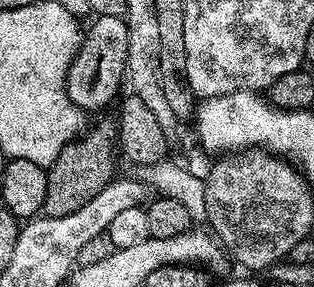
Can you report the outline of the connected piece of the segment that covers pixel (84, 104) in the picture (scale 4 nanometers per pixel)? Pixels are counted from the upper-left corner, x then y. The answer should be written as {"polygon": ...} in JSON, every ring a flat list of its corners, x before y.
{"polygon":[[99,16,91,19,89,28,85,29,82,44,78,47,78,53,72,58,70,69,66,75,66,93,74,104,74,107,83,113,98,112,101,108,106,108,114,100,114,95,118,92,118,87,123,87,126,76,126,59,128,58,128,26,121,16]]}

